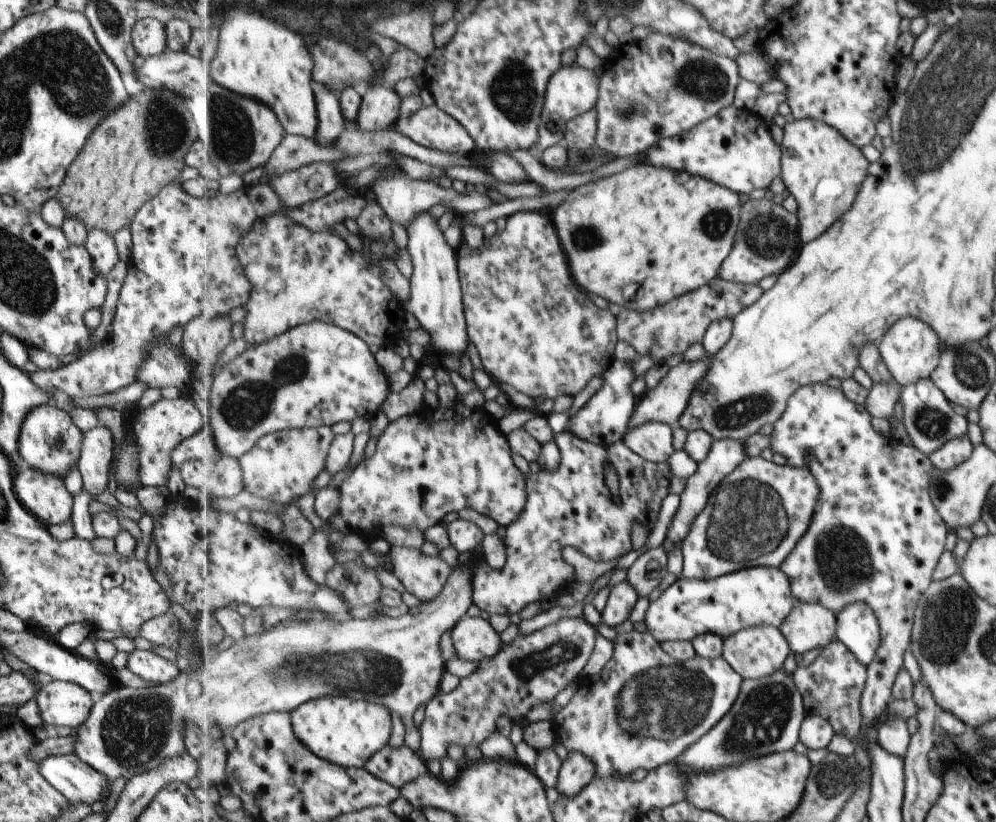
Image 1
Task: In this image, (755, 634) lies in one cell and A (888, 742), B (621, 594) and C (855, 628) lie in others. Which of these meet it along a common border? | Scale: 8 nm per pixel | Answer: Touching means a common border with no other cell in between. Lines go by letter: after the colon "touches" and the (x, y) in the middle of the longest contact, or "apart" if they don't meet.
A: apart
B: apart
C: apart

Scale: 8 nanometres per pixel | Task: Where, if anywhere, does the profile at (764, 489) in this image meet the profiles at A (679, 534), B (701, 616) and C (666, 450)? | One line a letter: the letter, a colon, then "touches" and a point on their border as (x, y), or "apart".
A: touches (709, 501)
B: touches (730, 573)
C: apart

